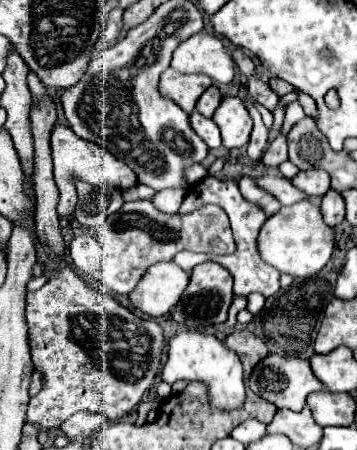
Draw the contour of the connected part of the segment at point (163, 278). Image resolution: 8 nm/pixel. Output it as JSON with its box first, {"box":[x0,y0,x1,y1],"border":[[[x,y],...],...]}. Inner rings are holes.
{"box":[129,260,189,316],"border":[[[173,260],[153,264],[137,288],[129,294],[131,304],[147,316],[163,316],[173,310],[173,306],[183,296],[189,284],[189,274],[183,272]]]}

